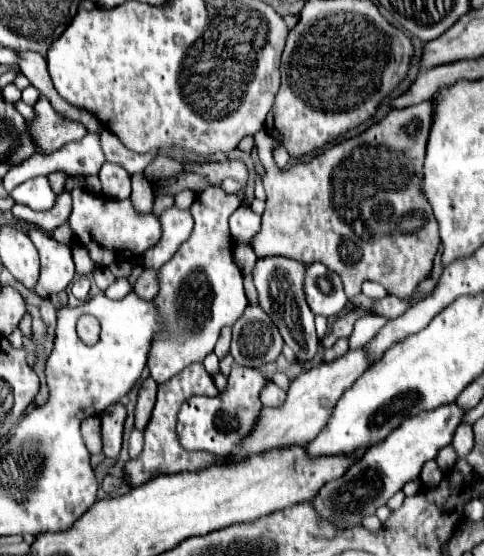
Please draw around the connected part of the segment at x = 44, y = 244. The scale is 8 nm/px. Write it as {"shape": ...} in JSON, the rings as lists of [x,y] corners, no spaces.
{"shape":[[[39,229],[29,231],[29,237],[41,257],[41,277],[35,287],[35,293],[41,297],[51,297],[61,293],[75,277],[71,247],[57,243],[51,235],[45,235],[39,241]]]}

